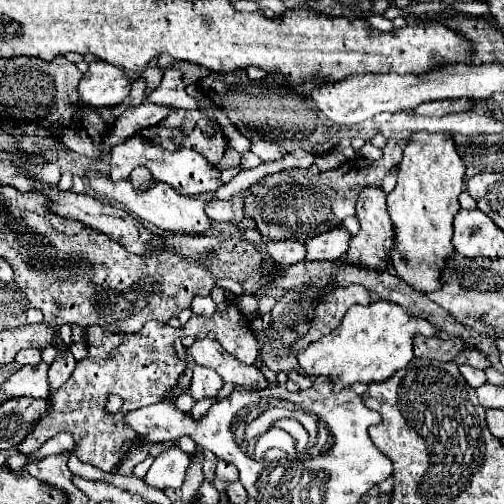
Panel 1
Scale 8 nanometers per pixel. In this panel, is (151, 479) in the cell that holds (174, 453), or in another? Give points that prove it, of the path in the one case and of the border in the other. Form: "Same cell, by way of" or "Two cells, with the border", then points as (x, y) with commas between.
Same cell, by way of (162, 466)

